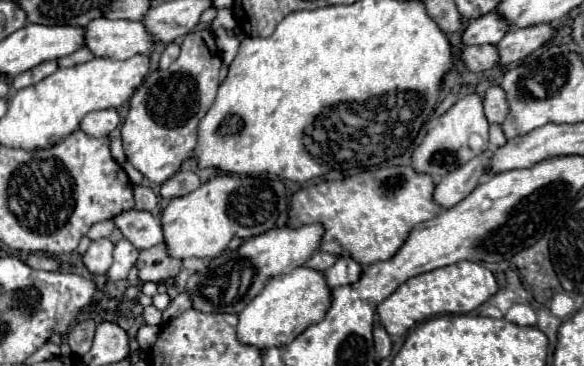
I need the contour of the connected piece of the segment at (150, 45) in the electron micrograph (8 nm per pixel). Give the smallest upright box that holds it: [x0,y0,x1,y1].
[85,19,155,59]

